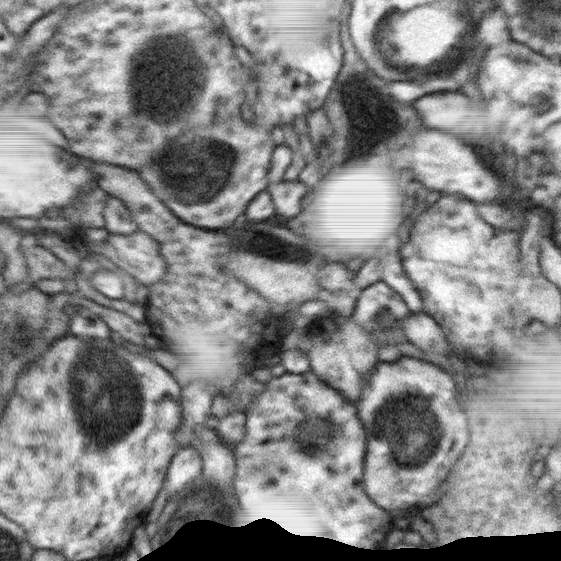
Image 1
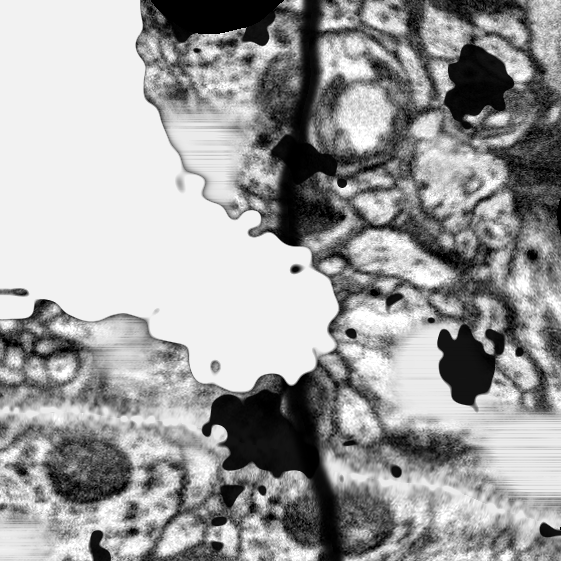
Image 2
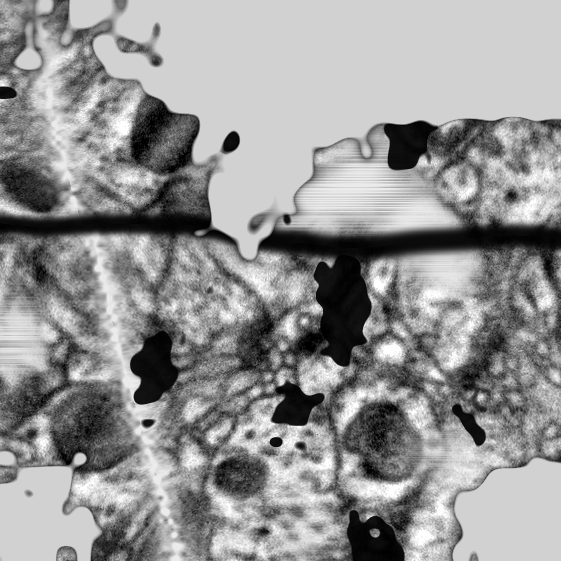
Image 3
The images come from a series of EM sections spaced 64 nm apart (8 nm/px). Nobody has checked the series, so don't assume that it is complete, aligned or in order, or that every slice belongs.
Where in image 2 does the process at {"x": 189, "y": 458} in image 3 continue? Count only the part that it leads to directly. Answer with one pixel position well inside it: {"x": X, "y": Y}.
{"x": 222, "y": 535}

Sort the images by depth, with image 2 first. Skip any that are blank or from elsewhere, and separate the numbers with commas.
2, 1, 3

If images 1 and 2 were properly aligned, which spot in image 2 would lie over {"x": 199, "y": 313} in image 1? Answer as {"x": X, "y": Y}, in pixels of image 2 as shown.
{"x": 175, "y": 369}

